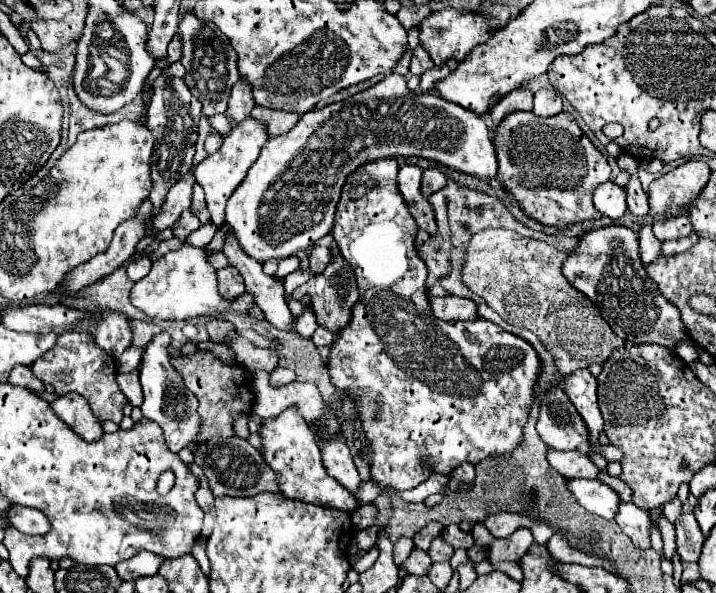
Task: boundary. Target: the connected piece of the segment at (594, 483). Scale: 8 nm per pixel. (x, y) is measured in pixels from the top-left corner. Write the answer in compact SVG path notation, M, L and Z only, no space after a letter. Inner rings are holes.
M576 479L568 481L568 489L574 493L576 501L604 519L614 519L620 505L620 493L598 479Z

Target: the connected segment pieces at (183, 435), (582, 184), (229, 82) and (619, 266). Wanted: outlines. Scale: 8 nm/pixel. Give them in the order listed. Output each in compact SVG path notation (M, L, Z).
M158 333L144 349L144 357L140 363L140 385L144 389L144 403L140 409L146 419L150 419L162 427L168 449L172 453L178 453L182 447L188 447L188 445L192 445L190 449L196 449L198 443L194 443L194 441L196 441L196 433L200 427L200 419L196 417L198 401L196 401L194 393L190 393L184 387L182 375L170 363L170 353L168 353L170 341L172 339L168 333Z
M522 111L522 113L510 113L502 123L500 123L500 129L496 129L494 133L494 147L496 147L496 157L498 157L498 179L500 183L514 195L514 199L520 203L520 207L536 221L540 221L542 225L552 225L552 227L558 227L558 229L566 229L570 225L576 225L576 223L582 223L586 219L600 219L602 213L594 207L592 203L592 193L594 189L600 185L600 183L606 183L610 179L610 165L608 165L608 159L590 143L590 139L586 135L580 133L582 129L578 127L578 123L574 121L574 117L570 113L558 113L556 117L536 117L532 111Z
M194 11L184 13L178 33L182 37L182 59L180 61L186 67L184 81L190 93L202 103L202 113L206 117L214 113L226 113L228 93L232 85L240 79L238 65L236 65L236 51L226 41L226 37L220 33L220 29L216 29L216 25L200 21L198 17L194 17Z
M614 225L614 227L604 227L604 229L584 233L580 237L578 249L574 253L570 253L568 261L564 263L564 277L568 277L568 281L578 291L588 295L588 299L592 299L594 305L598 305L598 309L602 311L602 317L610 323L612 331L618 337L622 337L624 341L658 343L664 347L674 347L672 341L676 341L676 337L682 337L682 341L688 339L686 329L680 321L680 311L676 309L674 303L670 303L666 297L662 297L658 285L646 273L646 267L642 265L642 259L638 253L638 235L632 229Z

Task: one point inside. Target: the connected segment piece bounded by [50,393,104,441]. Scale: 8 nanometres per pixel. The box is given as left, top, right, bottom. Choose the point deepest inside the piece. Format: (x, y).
(71, 408)

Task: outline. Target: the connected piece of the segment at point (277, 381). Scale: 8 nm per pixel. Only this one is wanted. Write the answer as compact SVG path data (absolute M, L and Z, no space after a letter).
M274 369L272 375L270 375L270 385L272 387L282 387L286 383L292 383L294 381L294 373L288 371L288 369Z

